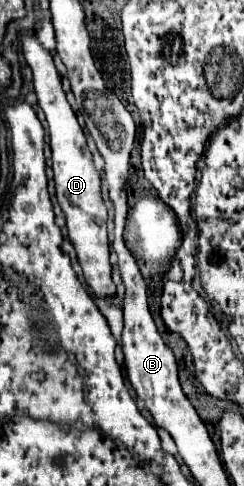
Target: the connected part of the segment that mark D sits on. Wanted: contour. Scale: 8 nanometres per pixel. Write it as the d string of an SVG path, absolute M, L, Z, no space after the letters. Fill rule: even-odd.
M22 34L22 50L24 50L24 58L28 66L34 72L34 92L38 96L38 104L44 110L46 120L48 120L56 198L66 216L70 242L76 248L84 278L92 286L94 296L114 298L116 286L112 282L112 266L108 262L110 246L108 246L108 228L106 228L106 206L100 194L100 174L92 162L92 154L88 150L84 132L66 100L62 82L60 82L60 76L56 72L50 52L36 40L34 34Z

